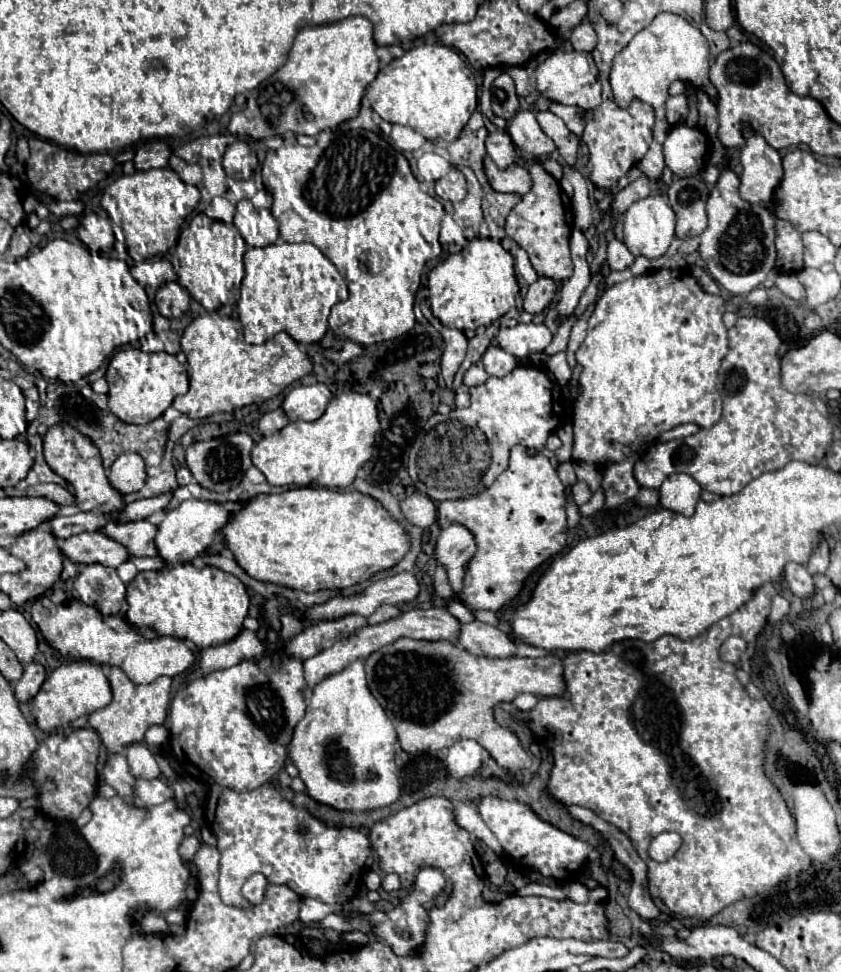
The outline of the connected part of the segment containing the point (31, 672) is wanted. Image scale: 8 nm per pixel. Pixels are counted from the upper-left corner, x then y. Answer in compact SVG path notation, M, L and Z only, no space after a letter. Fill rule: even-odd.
M38 663L24 665L22 677L14 685L16 699L20 703L30 703L34 699L34 695L40 691L44 679L46 679L46 675L44 675L44 667L42 665L38 665Z

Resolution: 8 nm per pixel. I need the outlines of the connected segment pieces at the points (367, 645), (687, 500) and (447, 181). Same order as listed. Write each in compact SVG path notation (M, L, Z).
M414 607L414 609L408 609L408 611L400 613L398 617L392 617L388 621L378 623L378 625L366 625L366 627L354 631L352 635L348 635L344 641L338 641L330 649L324 649L322 653L318 653L318 655L304 661L304 675L306 675L308 687L312 689L326 675L338 673L344 667L348 667L352 661L366 659L368 655L372 655L380 647L384 647L384 645L388 645L396 639L402 639L402 637L426 639L426 641L442 641L442 639L444 641L456 641L456 637L458 637L458 619L450 611L440 609L440 607L428 607L428 609Z
M672 473L662 481L658 493L660 493L662 507L690 517L700 497L700 485L694 481L692 475Z
M452 169L448 175L436 181L436 193L442 199L450 199L452 203L462 201L466 197L466 179L458 169Z

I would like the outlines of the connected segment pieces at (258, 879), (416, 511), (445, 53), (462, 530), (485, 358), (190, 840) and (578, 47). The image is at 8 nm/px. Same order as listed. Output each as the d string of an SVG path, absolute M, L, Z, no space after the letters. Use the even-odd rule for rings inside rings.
M254 875L254 877L250 877L246 883L244 883L244 887L242 887L242 895L250 901L250 903L258 903L258 901L262 901L262 893L264 893L264 887L266 887L266 877L262 877L262 875Z
M412 493L402 501L402 511L410 523L426 529L436 521L436 505L422 493Z
M441 43L433 45L420 44L406 51L402 57L390 61L386 67L380 69L378 77L366 87L366 97L372 103L372 109L388 123L398 125L410 125L418 133L422 133L426 139L446 139L454 141L458 139L460 131L468 123L470 115L477 109L477 83L469 65L462 61L459 53Z
M452 523L446 529L442 529L436 541L436 559L440 565L446 565L454 599L458 599L462 593L464 565L472 559L474 553L476 553L476 539L464 525Z
M490 345L486 349L486 353L482 355L482 365L484 365L484 369L486 369L488 375L504 377L506 373L510 373L516 367L516 357L510 355L510 353L506 353L502 347Z
M186 837L182 841L182 845L180 845L180 855L186 857L186 859L190 859L190 857L194 857L194 853L196 853L198 847L200 847L200 841L196 837Z
M582 21L580 25L574 27L570 43L572 43L574 51L592 51L596 47L596 43L598 43L594 27L588 21Z

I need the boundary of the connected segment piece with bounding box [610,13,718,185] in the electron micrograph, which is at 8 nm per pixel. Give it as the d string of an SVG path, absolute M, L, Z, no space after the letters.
M660 13L646 29L642 29L642 33L638 33L616 57L614 57L614 65L612 65L612 71L610 71L610 85L612 85L612 91L614 91L614 99L620 107L626 107L630 103L630 95L634 95L634 99L640 99L644 103L648 103L654 113L656 113L656 127L654 127L654 143L650 145L648 153L640 159L638 163L638 169L648 175L652 181L656 181L656 185L660 185L660 179L662 179L662 169L664 169L664 157L662 157L662 143L660 143L660 137L664 139L666 133L670 131L670 123L666 121L666 97L668 97L668 85L674 80L682 79L698 79L698 85L700 89L716 103L718 101L718 91L714 89L714 85L710 83L710 77L708 77L708 71L710 71L710 49L708 49L708 41L704 39L704 35L700 33L698 27L690 25L686 19L682 19L680 15L674 15L674 13Z

